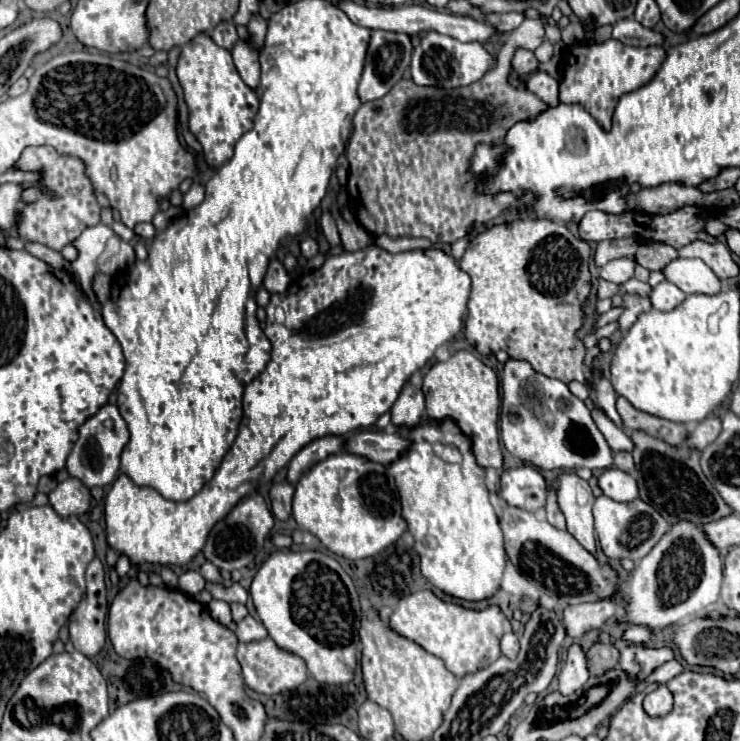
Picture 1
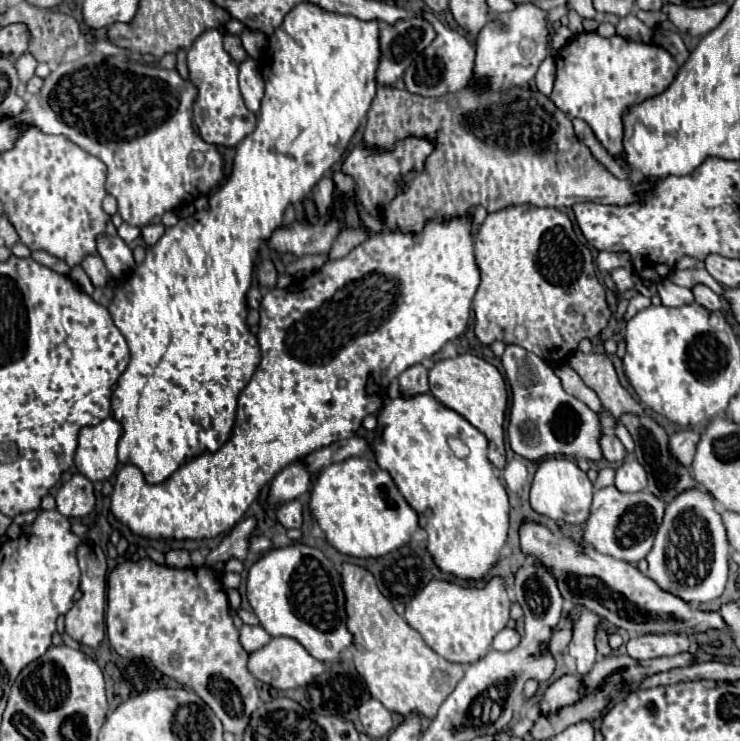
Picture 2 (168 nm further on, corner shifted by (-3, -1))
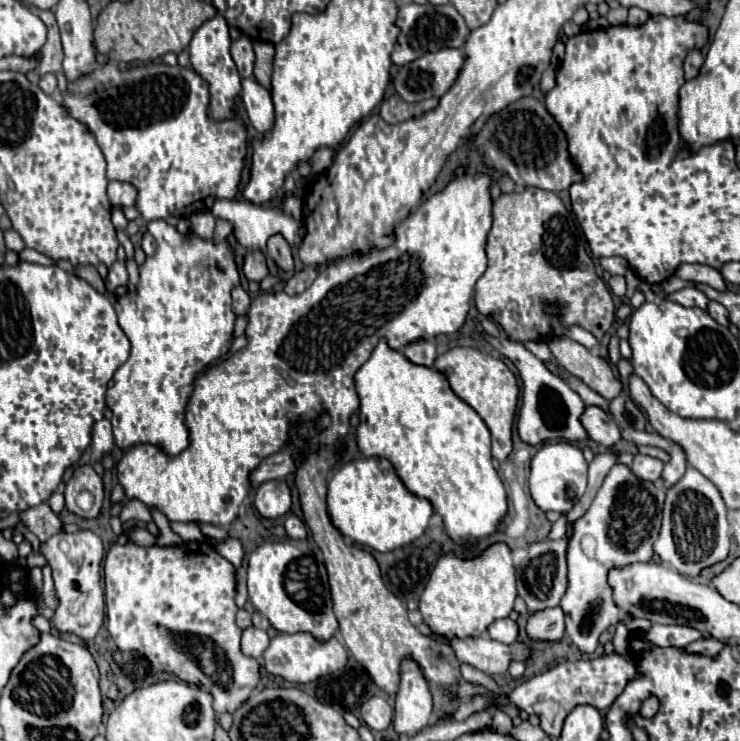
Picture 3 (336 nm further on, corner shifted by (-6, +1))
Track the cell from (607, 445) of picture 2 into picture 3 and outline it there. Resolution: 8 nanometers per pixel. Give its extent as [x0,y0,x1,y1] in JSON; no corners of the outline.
[581,407,621,449]

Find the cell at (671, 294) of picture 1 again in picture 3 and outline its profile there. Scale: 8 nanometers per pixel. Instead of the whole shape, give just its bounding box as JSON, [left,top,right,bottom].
[667,285,709,309]

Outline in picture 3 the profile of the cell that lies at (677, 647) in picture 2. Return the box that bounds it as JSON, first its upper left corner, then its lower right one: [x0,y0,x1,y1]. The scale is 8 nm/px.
[643,625,701,647]

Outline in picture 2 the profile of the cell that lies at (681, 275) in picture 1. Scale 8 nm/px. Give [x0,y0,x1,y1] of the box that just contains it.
[692,285,722,311]

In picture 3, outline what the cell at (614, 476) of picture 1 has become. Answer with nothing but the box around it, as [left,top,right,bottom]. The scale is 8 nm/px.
[631,453,663,481]

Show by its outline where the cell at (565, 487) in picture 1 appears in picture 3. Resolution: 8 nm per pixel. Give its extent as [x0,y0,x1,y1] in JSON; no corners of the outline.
[529,443,587,511]

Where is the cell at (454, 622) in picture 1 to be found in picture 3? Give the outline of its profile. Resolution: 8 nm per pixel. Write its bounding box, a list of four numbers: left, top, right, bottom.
[419,543,517,641]

